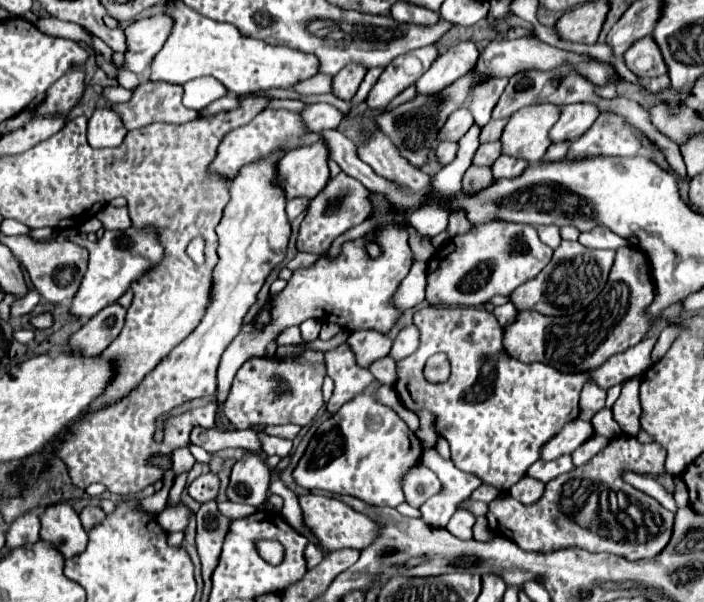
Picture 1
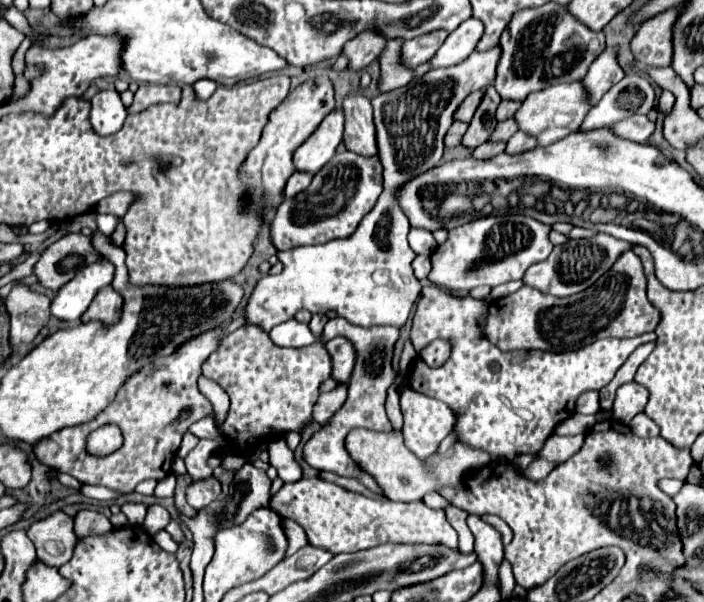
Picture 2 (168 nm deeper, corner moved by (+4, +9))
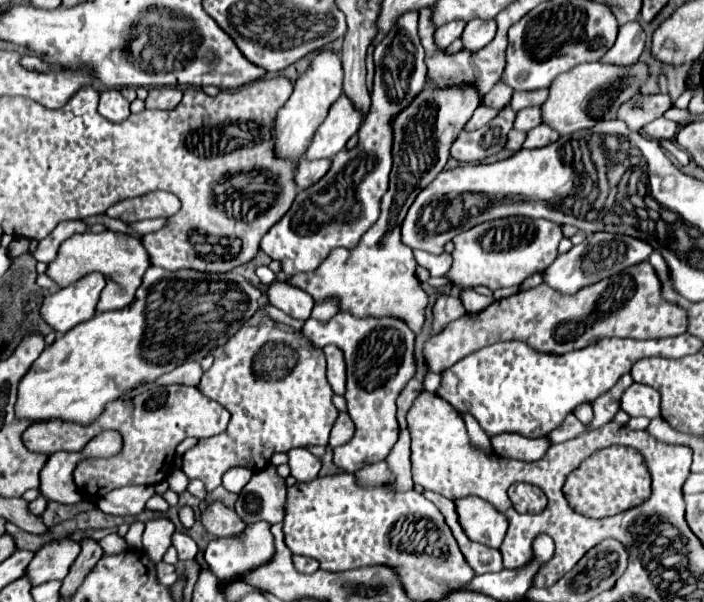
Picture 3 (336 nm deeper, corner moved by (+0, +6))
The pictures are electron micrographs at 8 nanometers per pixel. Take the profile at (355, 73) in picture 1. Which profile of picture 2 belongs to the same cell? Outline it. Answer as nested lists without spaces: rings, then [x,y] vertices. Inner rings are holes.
[[[370,28],[370,30],[358,34],[356,38],[348,40],[342,54],[348,56],[352,70],[360,70],[378,58],[380,50],[384,48],[384,42],[386,42],[386,38],[380,32]]]

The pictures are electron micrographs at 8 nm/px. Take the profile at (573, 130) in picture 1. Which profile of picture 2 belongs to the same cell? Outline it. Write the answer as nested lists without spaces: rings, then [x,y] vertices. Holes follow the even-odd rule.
[[[606,48],[588,68],[584,76],[584,86],[592,94],[592,102],[600,100],[600,94],[608,92],[616,82],[624,78],[624,70],[618,64],[618,48]]]

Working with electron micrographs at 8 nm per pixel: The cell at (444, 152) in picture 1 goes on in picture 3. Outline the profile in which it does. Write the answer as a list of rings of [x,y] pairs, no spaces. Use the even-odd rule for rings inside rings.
[[[478,105],[476,113],[470,117],[470,121],[468,121],[468,125],[464,127],[464,131],[476,131],[476,129],[484,127],[494,115],[498,115],[498,109],[490,109],[490,107]]]

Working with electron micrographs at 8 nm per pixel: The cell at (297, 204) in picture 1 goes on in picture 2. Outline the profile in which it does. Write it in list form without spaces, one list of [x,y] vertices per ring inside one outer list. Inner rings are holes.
[[[296,170],[296,172],[288,178],[286,188],[284,188],[284,194],[286,194],[288,198],[292,198],[292,196],[296,196],[298,192],[306,190],[306,186],[308,186],[310,182],[312,182],[312,174],[310,174],[310,172],[300,172],[300,170]]]

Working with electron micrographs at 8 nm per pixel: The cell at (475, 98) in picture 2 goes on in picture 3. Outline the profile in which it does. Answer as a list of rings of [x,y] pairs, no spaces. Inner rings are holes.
[[[498,81],[484,97],[482,97],[482,105],[488,105],[492,109],[500,109],[504,105],[510,103],[510,97],[512,97],[512,89],[508,85],[504,85],[502,81]]]

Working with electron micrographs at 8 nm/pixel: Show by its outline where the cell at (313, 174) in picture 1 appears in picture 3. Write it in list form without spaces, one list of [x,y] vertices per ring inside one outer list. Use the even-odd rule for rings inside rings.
[[[342,95],[332,105],[328,117],[320,125],[320,129],[316,131],[316,137],[310,143],[304,157],[308,161],[332,159],[338,151],[344,149],[348,139],[360,129],[360,121],[362,121],[360,113],[352,107],[350,99]]]

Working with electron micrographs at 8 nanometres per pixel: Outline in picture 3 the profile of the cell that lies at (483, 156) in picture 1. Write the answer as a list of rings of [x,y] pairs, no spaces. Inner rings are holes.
[[[528,107],[528,109],[522,109],[522,111],[516,115],[514,129],[528,133],[528,131],[534,129],[536,125],[540,125],[540,107]]]

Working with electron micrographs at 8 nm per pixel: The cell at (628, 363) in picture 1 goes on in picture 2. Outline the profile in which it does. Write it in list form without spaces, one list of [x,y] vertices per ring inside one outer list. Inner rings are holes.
[[[426,284],[416,306],[410,340],[416,352],[438,338],[450,340],[454,348],[450,358],[438,368],[416,360],[410,386],[446,402],[458,418],[454,430],[460,440],[490,452],[494,460],[512,460],[528,452],[536,454],[552,434],[552,428],[574,412],[580,394],[602,390],[640,344],[656,340],[656,334],[648,332],[628,340],[602,338],[572,352],[502,352],[484,340],[482,324],[486,312],[488,304],[482,300],[454,296],[444,288]]]

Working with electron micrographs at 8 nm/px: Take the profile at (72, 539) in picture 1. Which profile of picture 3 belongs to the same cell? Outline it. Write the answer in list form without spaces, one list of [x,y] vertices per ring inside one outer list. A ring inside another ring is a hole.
[[[72,537],[54,539],[42,545],[34,553],[34,559],[28,565],[28,575],[32,585],[40,585],[52,579],[62,581],[68,575],[70,565],[78,557],[78,553],[80,553],[80,543],[76,543]]]

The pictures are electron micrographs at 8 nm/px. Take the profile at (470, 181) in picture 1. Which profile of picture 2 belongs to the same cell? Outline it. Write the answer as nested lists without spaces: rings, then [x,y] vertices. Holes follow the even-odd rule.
[[[486,142],[486,144],[478,146],[472,156],[476,156],[476,158],[492,158],[496,154],[502,154],[504,148],[506,148],[506,142]]]

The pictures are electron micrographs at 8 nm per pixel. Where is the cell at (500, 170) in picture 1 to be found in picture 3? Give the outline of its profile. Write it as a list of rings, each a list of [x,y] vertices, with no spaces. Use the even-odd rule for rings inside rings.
[[[538,125],[536,129],[526,133],[526,141],[524,141],[524,149],[534,149],[534,147],[546,147],[550,143],[554,143],[560,135],[556,131],[552,131],[548,125]]]

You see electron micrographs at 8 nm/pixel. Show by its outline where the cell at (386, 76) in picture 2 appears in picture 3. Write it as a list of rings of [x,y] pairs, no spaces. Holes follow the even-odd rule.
[[[404,13],[388,37],[374,49],[376,77],[372,89],[372,107],[368,119],[360,127],[360,141],[348,153],[332,159],[328,173],[312,187],[298,191],[292,209],[264,235],[260,249],[278,259],[286,275],[314,271],[334,247],[354,247],[360,237],[376,223],[380,215],[380,199],[388,189],[392,167],[392,127],[390,119],[404,109],[416,93],[426,85],[424,47],[418,39],[418,13]]]

